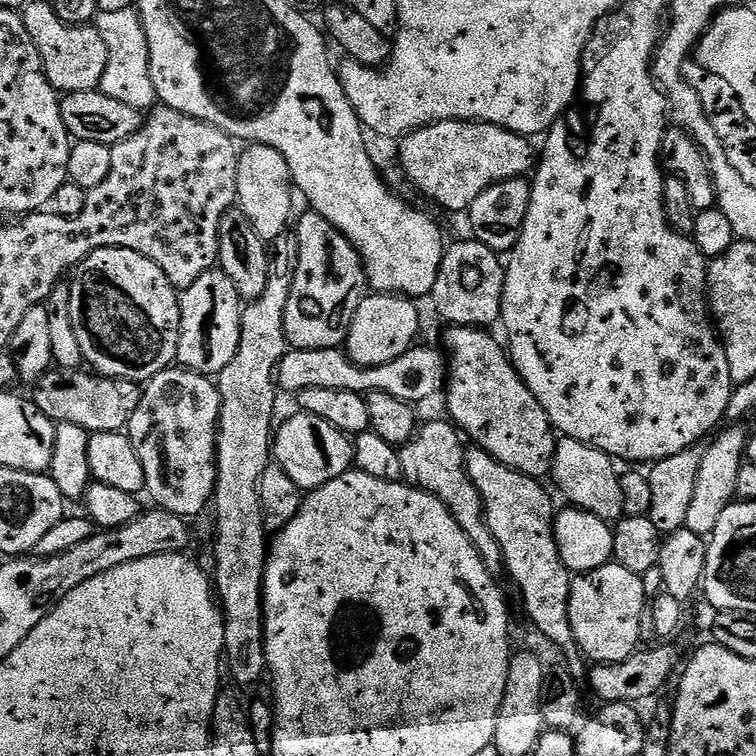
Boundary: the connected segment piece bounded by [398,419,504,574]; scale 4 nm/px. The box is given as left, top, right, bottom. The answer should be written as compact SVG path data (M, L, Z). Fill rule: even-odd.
M447 419L444 420L428 420L425 424L423 421L412 437L399 445L400 475L407 483L438 498L438 502L442 502L442 506L446 506L450 514L454 514L454 522L462 526L466 538L472 540L485 566L494 574L499 573L504 559L494 534L490 534L490 526L484 517L484 507L478 490L468 477L464 466L465 441L456 425Z

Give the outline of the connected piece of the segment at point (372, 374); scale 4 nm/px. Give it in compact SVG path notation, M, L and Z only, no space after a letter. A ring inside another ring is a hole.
M413 346L393 361L382 362L381 365L363 368L358 366L348 353L340 348L292 348L285 352L280 364L276 367L275 381L281 389L289 394L302 390L350 390L367 394L381 392L394 394L394 398L406 400L409 404L419 405L419 400L428 400L436 391L446 384L446 360L439 351L432 348Z

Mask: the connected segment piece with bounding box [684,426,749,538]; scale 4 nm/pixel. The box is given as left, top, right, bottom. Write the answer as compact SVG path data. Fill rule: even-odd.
M728 426L725 432L717 431L711 437L702 454L702 466L698 466L698 478L694 482L694 498L690 501L690 510L686 513L685 528L702 537L712 535L714 526L718 526L718 518L722 518L722 510L737 499L736 483L738 470L746 460L749 433L743 432L740 426Z

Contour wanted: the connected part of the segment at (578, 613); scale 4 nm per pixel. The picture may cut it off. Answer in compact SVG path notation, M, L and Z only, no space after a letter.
M609 562L598 570L579 573L570 586L570 626L581 653L596 664L617 664L636 653L642 644L639 624L645 612L643 579L621 564Z

